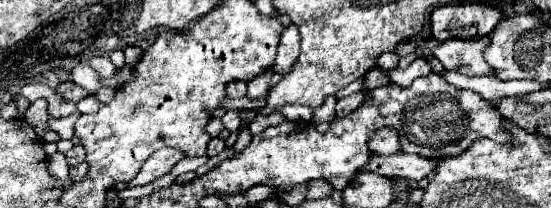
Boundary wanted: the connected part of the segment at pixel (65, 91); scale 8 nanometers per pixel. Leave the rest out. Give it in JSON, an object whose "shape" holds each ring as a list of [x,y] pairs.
{"shape":[[[73,81],[59,83],[57,93],[59,93],[59,95],[63,95],[63,99],[65,99],[65,101],[73,101],[73,103],[77,103],[77,101],[81,101],[83,97],[87,97],[87,95],[89,95],[87,91],[83,91],[83,89],[81,89],[77,83],[73,83]]]}

